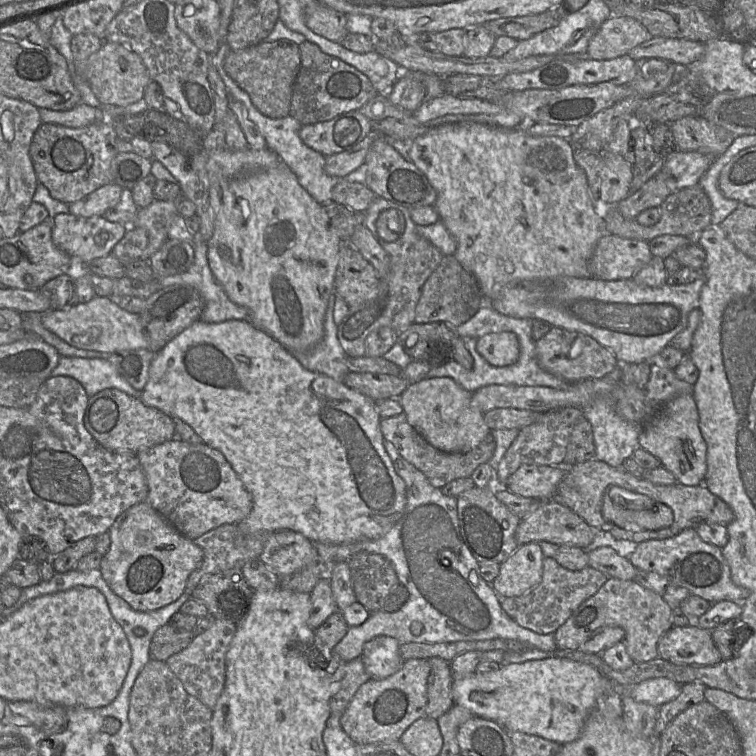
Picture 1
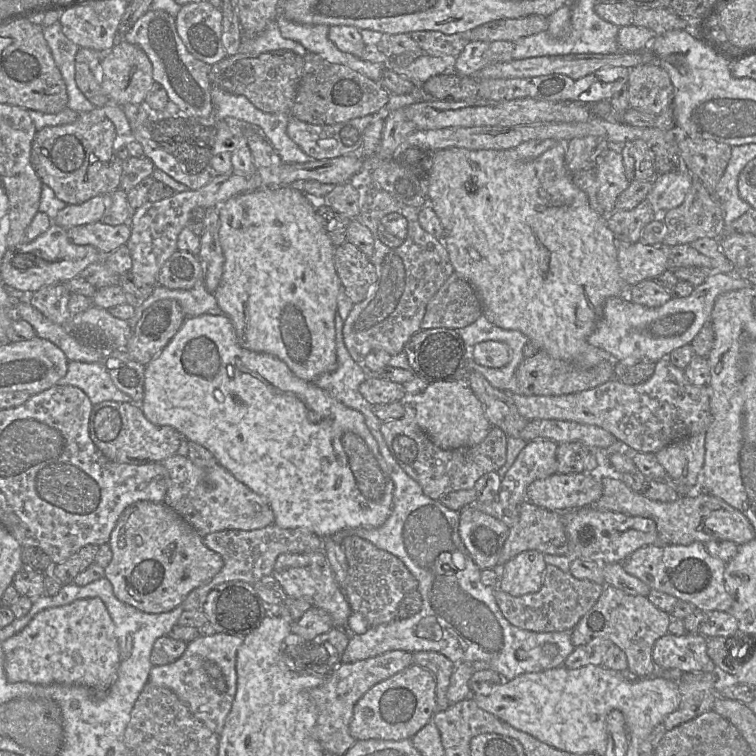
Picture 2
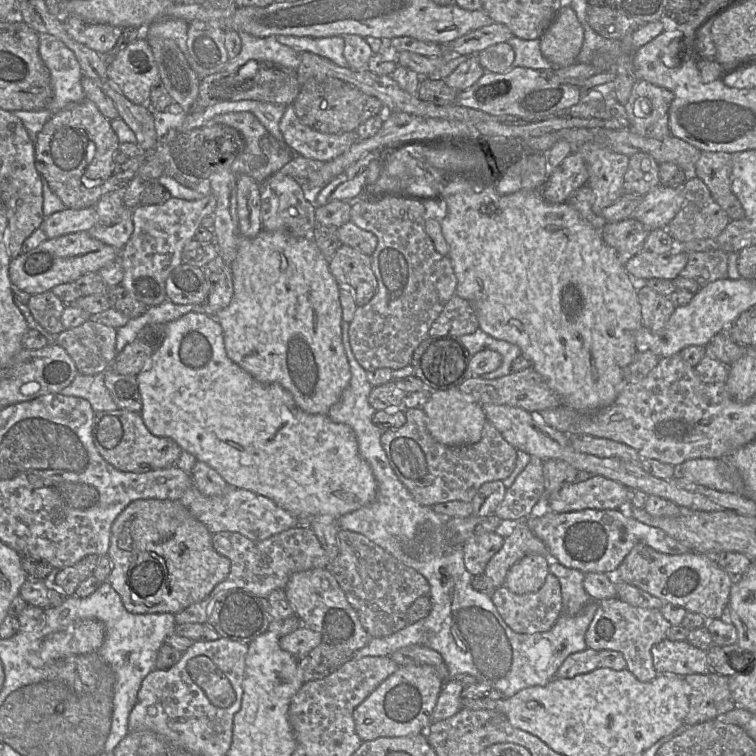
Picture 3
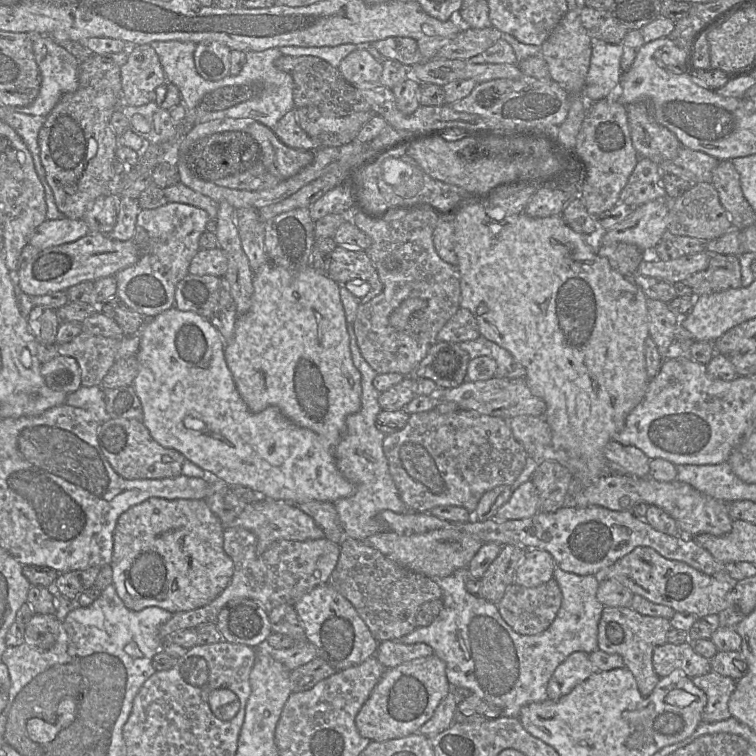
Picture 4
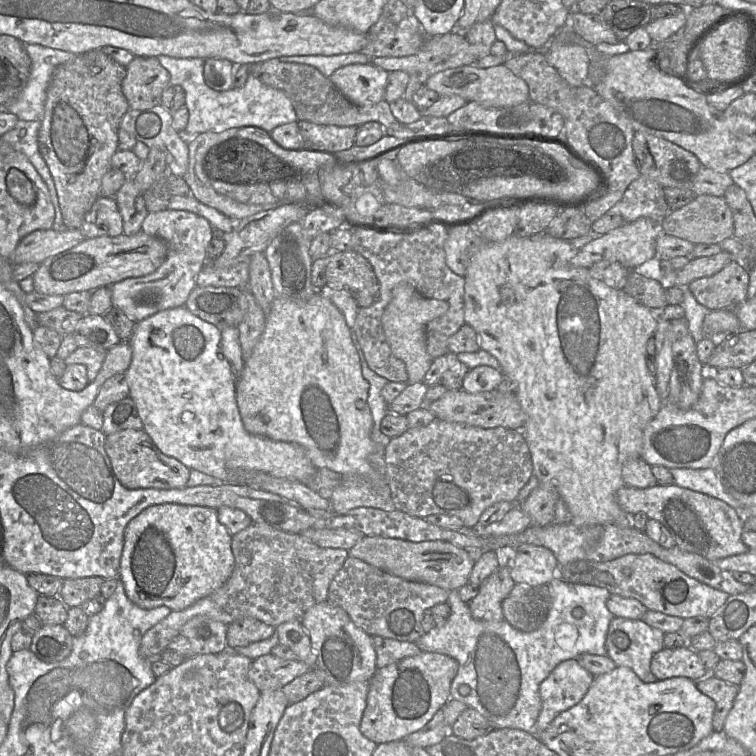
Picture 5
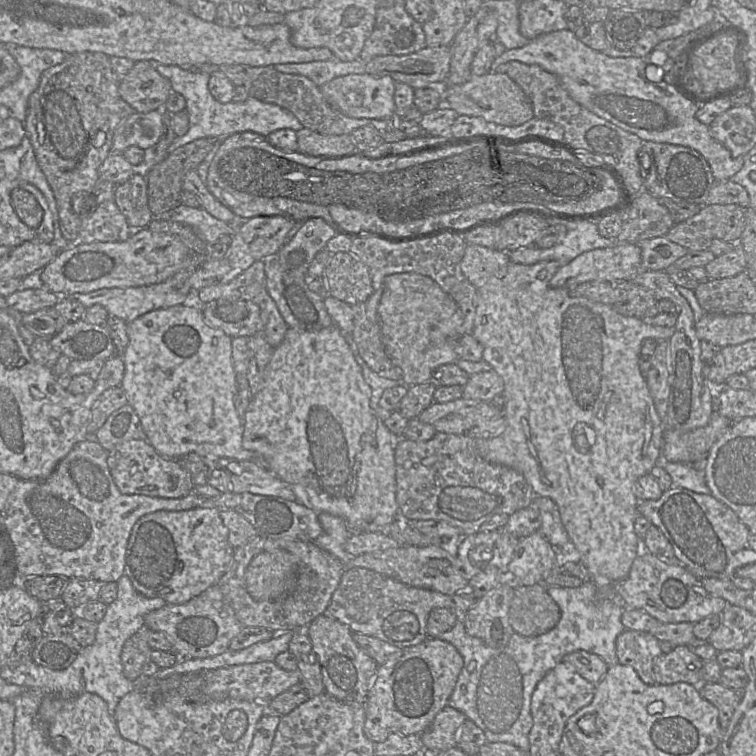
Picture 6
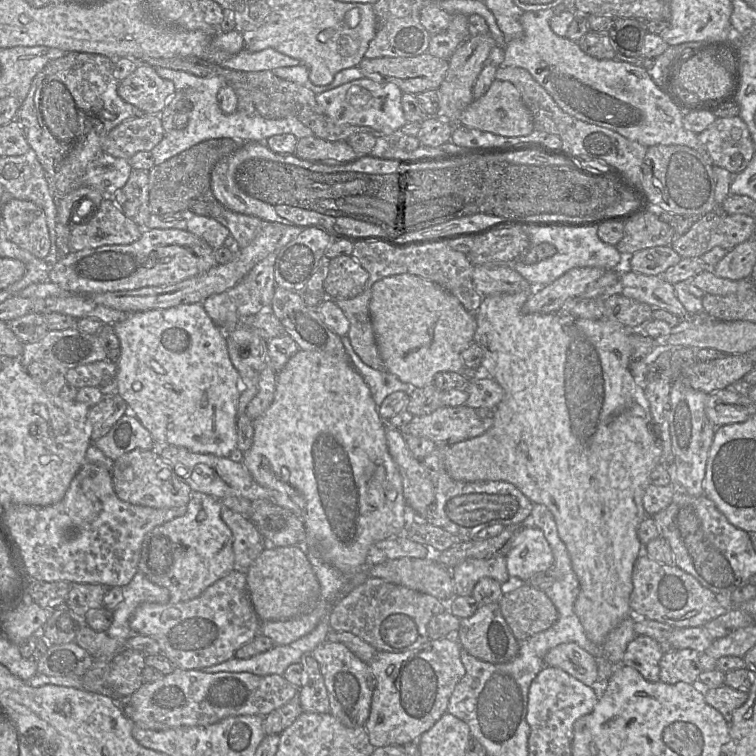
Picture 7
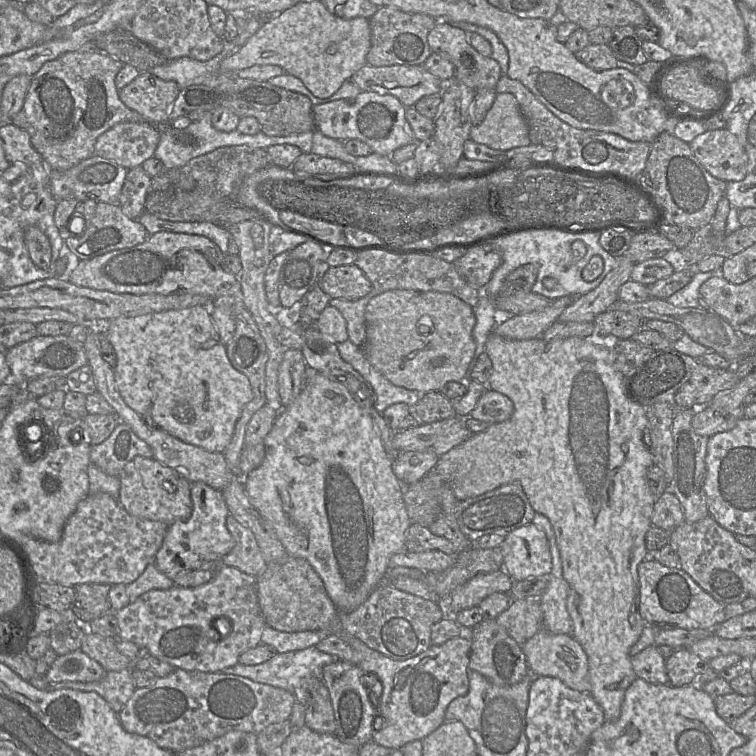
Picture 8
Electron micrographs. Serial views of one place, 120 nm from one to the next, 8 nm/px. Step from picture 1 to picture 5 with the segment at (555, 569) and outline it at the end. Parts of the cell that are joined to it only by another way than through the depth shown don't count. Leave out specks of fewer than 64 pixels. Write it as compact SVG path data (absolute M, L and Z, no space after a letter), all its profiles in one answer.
M515 584L502 602L504 620L522 632L538 629L551 607L550 586Z

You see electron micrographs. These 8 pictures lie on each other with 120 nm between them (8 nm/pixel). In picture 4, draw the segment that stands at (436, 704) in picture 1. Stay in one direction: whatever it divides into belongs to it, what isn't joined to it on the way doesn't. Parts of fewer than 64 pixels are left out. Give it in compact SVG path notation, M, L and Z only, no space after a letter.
M386 640L378 642L375 657L388 669L431 655L434 655L434 651L425 643L406 645L398 640Z

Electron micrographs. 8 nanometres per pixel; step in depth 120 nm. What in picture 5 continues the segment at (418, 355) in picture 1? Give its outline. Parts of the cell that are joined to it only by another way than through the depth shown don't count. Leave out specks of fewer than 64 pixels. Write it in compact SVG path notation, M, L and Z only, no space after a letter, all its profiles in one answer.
M448 352L433 359L423 382L428 385L442 385L448 390L460 390L469 368L456 354Z

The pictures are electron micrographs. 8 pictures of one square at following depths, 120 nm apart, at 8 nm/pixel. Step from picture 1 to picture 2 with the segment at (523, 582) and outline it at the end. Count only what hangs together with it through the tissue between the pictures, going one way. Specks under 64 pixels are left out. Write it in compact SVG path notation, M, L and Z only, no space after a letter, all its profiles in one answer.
M536 550L519 553L499 567L498 588L512 596L538 592L546 568L544 554Z

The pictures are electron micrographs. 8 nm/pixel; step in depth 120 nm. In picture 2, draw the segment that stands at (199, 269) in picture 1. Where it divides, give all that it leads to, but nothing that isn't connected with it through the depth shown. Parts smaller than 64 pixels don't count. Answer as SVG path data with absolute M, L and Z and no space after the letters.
M199 279L189 290L171 290L162 285L156 285L150 296L141 305L135 307L134 316L127 320L129 326L134 329L143 312L156 301L163 299L176 300L186 317L204 314L223 315L215 295L209 293L205 288L203 279Z

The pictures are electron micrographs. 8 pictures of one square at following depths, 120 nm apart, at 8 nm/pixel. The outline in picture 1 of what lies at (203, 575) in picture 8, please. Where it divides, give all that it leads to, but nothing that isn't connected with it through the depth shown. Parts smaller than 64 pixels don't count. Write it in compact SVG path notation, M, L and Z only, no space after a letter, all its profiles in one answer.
M146 502L118 516L109 534L110 548L99 570L109 588L136 611L150 612L176 601L184 593L190 574L203 561L202 549Z

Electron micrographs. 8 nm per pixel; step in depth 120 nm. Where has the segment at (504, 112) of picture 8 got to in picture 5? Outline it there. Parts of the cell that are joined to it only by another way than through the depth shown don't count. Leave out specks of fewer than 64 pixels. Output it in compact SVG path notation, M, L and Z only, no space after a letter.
M505 64L490 68L464 65L431 75L425 85L441 95L458 95L466 102L474 101L489 108L511 107L530 100L527 83L509 70Z

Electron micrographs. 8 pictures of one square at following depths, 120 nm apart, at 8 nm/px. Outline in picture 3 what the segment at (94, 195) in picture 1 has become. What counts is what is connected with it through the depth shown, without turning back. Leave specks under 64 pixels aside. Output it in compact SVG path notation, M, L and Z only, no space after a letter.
M94 206L84 209L66 208L45 218L40 226L47 239L66 234L88 232L97 225L97 213Z

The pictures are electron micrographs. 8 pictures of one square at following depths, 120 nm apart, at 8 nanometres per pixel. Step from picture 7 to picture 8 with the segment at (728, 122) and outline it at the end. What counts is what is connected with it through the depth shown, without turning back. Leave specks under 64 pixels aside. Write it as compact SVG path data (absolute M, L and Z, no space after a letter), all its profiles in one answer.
M727 128L706 130L689 144L695 157L714 177L726 182L745 178L749 157Z

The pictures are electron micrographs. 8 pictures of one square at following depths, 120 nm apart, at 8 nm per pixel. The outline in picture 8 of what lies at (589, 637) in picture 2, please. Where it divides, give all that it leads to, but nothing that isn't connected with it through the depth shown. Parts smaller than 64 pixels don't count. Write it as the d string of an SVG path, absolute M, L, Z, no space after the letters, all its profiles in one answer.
M651 645L631 656L631 665L637 677L651 684L668 684L669 678L665 668L665 659Z

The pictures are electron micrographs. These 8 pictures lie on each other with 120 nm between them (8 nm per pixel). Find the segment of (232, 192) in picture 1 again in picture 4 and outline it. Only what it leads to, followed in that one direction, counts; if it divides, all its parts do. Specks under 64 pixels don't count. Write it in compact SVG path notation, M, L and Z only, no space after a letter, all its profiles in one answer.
M268 261L254 273L253 288L251 308L246 314L237 317L233 338L224 347L225 360L238 393L251 412L258 413L269 406L276 406L284 416L298 426L310 429L324 437L334 449L344 433L347 416L360 410L362 393L361 374L352 360L346 316L339 294L340 284L332 280L328 274L317 271L311 265L303 270L291 271Z

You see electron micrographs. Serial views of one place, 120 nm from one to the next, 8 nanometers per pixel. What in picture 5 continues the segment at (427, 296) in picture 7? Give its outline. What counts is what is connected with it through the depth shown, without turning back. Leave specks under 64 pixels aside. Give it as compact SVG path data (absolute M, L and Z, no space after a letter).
M408 283L393 288L391 300L382 315L382 326L393 355L405 363L407 384L423 382L433 361L427 353L426 326L430 321L443 316L448 308L446 301L426 298Z

